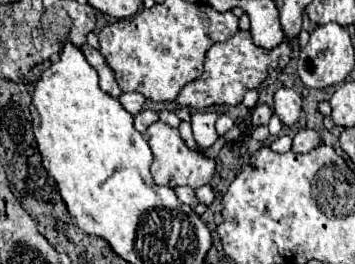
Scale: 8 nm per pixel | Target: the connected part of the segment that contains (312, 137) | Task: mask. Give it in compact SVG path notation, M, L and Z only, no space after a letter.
M304 128L304 130L298 130L294 140L292 140L292 152L296 154L306 154L310 150L314 150L316 146L322 144L322 138L316 130L310 130L310 128Z

